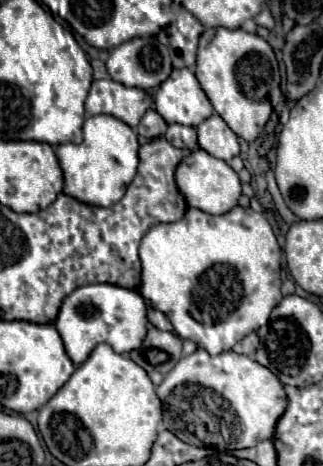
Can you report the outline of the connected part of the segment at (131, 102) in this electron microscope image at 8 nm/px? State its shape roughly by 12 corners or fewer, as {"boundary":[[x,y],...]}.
{"boundary":[[113,79],[93,81],[87,115],[107,113],[133,129],[153,99]]}

